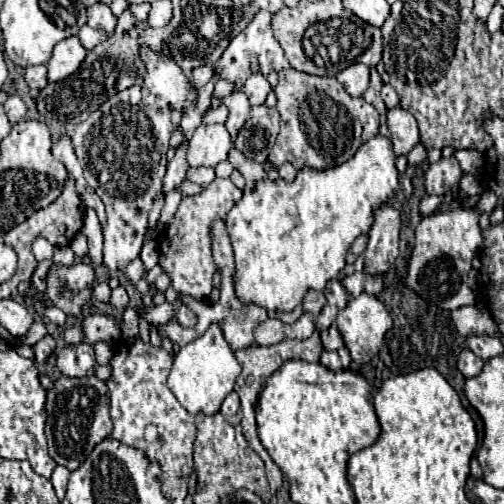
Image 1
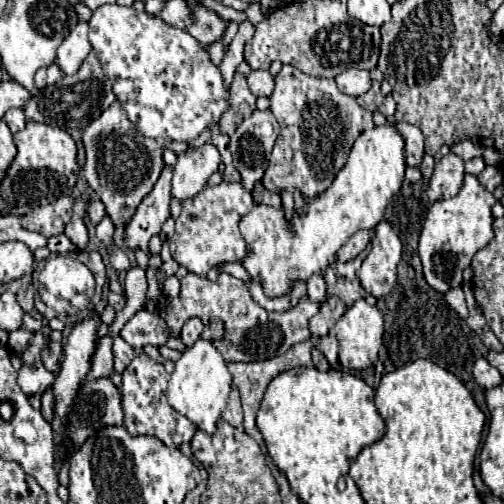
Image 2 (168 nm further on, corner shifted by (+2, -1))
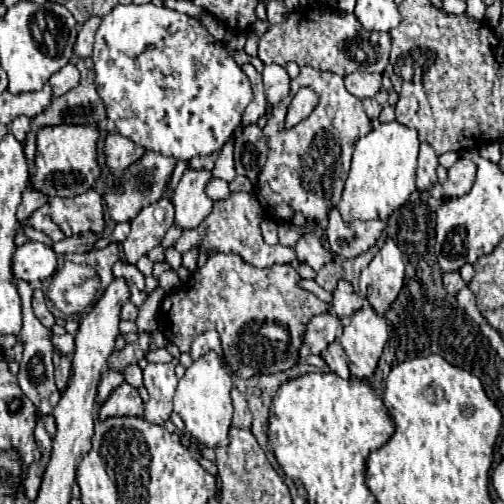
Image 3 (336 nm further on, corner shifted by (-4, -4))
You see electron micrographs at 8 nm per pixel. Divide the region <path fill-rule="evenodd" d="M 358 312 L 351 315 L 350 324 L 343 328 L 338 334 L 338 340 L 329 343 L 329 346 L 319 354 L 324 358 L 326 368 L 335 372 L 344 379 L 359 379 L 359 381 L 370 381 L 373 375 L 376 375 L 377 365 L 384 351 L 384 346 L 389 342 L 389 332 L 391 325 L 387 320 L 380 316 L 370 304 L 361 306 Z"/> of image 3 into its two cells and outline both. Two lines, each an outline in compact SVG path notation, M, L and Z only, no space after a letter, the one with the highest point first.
M364 304L357 311L351 315L350 324L338 334L338 341L348 357L351 377L359 379L359 381L370 381L371 377L378 372L377 365L381 358L380 356L382 356L385 344L390 340L389 329L391 325L387 324L387 320L380 316L370 304Z
M338 340L329 343L319 356L324 358L327 370L335 372L344 379L352 378L348 367L348 357Z

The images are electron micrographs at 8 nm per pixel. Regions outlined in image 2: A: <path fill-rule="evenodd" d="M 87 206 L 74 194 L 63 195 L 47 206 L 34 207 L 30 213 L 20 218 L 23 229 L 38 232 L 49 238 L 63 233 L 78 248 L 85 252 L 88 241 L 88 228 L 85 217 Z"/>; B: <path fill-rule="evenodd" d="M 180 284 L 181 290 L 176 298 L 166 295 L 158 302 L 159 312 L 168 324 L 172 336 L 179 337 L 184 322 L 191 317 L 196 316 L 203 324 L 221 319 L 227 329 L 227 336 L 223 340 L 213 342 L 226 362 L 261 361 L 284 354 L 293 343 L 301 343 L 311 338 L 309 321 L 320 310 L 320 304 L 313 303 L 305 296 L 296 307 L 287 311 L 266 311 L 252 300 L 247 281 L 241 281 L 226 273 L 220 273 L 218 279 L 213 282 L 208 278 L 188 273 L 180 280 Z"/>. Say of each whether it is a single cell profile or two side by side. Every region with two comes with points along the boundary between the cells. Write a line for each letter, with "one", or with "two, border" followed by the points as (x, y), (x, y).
A: two, border (76, 196), (74, 198), (71, 218), (63, 228), (63, 232)
B: one

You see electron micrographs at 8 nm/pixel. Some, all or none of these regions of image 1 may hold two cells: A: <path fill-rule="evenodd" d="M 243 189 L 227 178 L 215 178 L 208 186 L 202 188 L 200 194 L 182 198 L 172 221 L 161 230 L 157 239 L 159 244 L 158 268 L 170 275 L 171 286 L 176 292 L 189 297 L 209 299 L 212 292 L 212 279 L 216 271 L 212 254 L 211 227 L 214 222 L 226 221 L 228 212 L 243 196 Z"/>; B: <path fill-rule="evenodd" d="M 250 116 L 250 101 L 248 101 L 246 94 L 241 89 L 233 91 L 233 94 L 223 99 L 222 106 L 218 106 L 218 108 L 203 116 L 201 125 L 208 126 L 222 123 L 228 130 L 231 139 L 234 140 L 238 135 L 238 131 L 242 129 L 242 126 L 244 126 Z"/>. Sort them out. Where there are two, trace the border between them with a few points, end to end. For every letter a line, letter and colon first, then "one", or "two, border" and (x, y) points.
A: one
B: two, border (223, 104), (228, 112), (223, 125)

